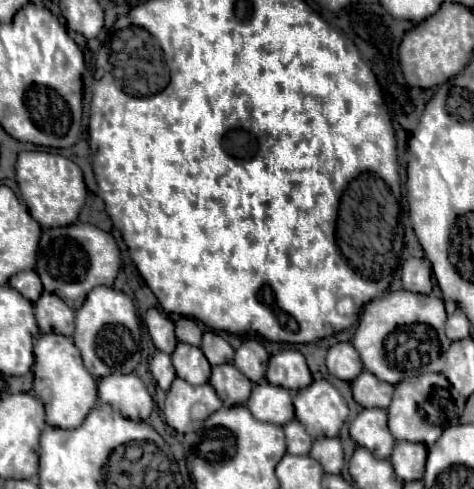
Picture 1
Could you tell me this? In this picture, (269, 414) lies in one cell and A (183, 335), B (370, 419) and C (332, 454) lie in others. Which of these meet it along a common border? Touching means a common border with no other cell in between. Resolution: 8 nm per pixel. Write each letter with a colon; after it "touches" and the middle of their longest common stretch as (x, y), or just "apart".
A: apart
B: apart
C: apart

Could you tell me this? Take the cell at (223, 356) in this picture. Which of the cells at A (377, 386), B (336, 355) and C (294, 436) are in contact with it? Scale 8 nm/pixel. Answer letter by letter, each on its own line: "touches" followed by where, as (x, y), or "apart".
A: apart
B: apart
C: apart

